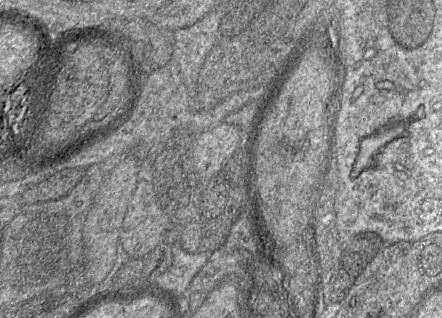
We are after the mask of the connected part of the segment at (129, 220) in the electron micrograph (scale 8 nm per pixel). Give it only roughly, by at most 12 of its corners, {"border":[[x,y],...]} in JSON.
{"border":[[140,179],[119,242],[144,258],[171,226],[150,179]]}

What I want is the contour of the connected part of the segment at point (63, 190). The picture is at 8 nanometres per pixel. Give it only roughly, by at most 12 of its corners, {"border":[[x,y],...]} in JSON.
{"border":[[68,168],[26,189],[28,205],[65,197],[85,175]]}

